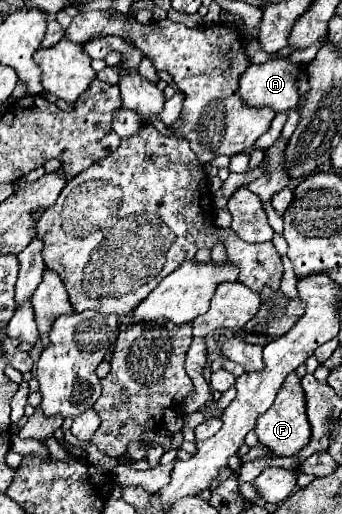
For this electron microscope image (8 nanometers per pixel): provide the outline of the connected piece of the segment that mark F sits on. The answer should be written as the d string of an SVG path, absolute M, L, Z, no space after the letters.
M288 374L288 378L276 394L272 408L258 418L254 432L258 436L258 442L264 444L276 456L296 456L310 442L310 424L306 418L304 392L300 386L300 378L296 374Z

